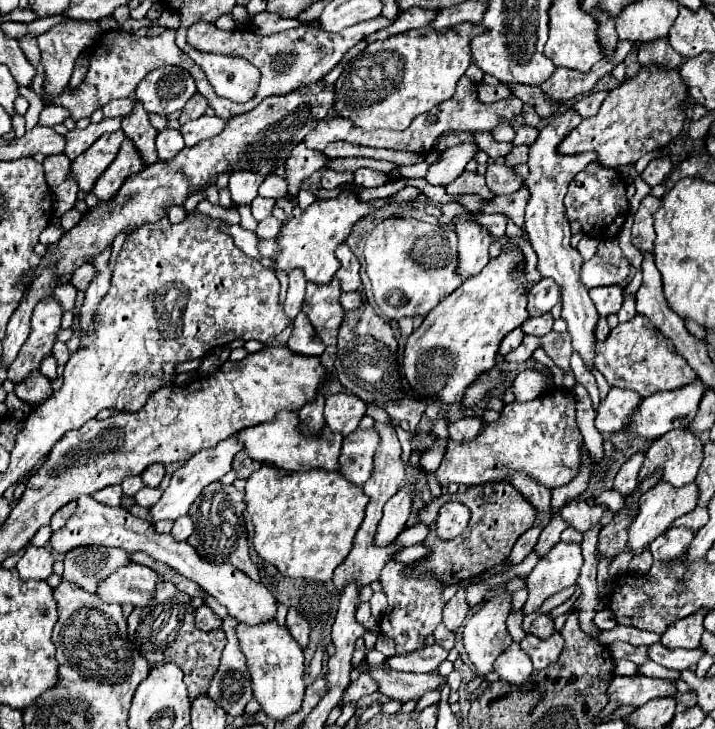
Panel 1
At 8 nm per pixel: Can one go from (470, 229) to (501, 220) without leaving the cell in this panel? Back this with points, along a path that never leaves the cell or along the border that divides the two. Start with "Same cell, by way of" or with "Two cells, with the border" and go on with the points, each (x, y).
Two cells, with the border (477, 213), (476, 218), (478, 219), (478, 222), (483, 224), (483, 227), (485, 227), (485, 229), (488, 231), (488, 234), (490, 234), (492, 240)

